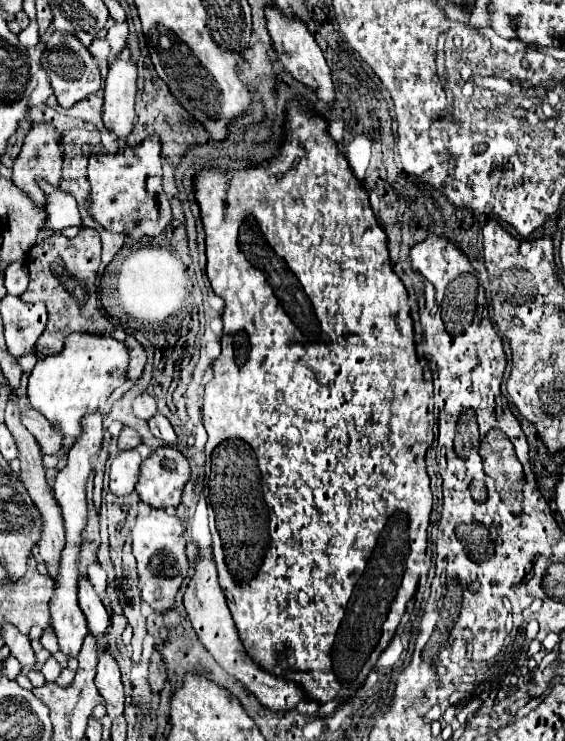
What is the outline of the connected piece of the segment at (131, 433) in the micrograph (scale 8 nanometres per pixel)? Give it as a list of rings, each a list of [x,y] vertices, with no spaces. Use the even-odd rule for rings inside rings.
[[[124,427],[124,429],[120,431],[118,449],[136,449],[140,443],[142,443],[142,439],[140,439],[140,435],[138,435],[134,429]]]

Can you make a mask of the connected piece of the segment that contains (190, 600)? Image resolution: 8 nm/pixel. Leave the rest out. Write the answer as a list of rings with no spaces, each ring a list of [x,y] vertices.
[[[200,557],[196,563],[196,575],[188,583],[188,591],[184,593],[184,607],[188,611],[188,617],[192,621],[192,627],[200,639],[200,643],[210,651],[214,661],[232,677],[236,677],[240,683],[246,685],[246,689],[270,711],[292,711],[300,701],[310,701],[306,693],[294,683],[284,677],[270,675],[268,671],[260,671],[260,667],[254,665],[254,661],[244,651],[244,645],[238,637],[236,625],[232,621],[232,615],[226,607],[224,593],[218,585],[216,577],[216,563],[212,559]]]

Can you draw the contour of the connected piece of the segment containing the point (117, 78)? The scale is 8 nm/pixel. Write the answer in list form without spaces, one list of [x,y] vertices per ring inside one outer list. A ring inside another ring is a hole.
[[[126,49],[112,61],[108,77],[106,77],[106,89],[104,89],[104,125],[118,135],[118,139],[124,139],[132,133],[132,123],[134,123],[134,101],[138,93],[136,85],[138,73],[136,73],[136,63],[128,57]]]

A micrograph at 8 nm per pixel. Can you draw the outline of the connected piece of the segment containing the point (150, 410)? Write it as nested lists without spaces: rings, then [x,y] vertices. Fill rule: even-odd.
[[[144,393],[144,395],[138,395],[136,401],[134,401],[134,415],[148,421],[152,415],[156,413],[156,401],[152,395]]]

